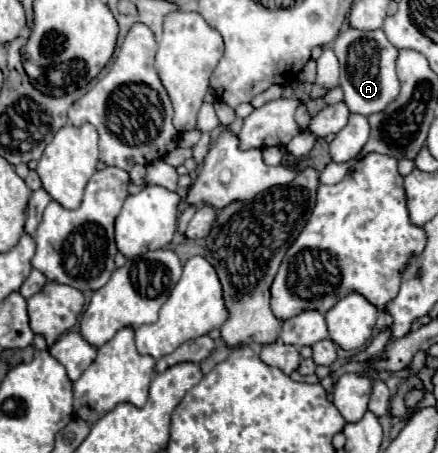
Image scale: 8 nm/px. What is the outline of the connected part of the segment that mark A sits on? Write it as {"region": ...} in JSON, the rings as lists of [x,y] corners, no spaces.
{"region":[[[350,27],[338,35],[334,53],[340,61],[340,87],[350,113],[370,117],[372,113],[384,111],[384,107],[388,107],[388,103],[400,95],[400,81],[396,75],[398,49],[386,39],[382,29],[358,31]]]}

